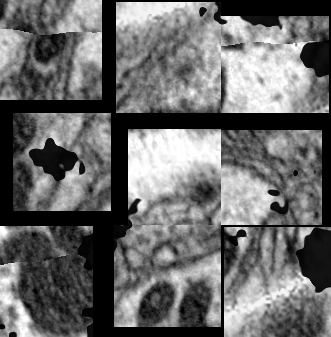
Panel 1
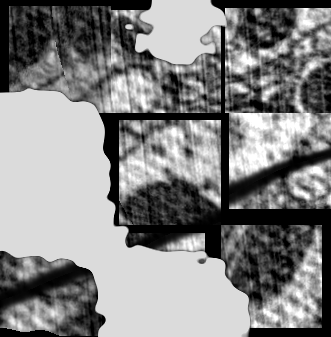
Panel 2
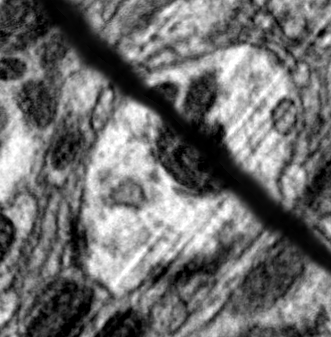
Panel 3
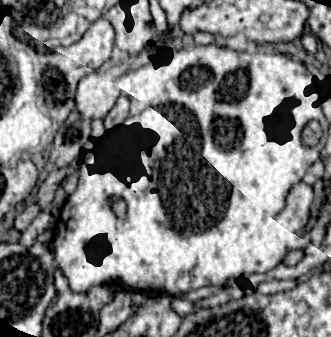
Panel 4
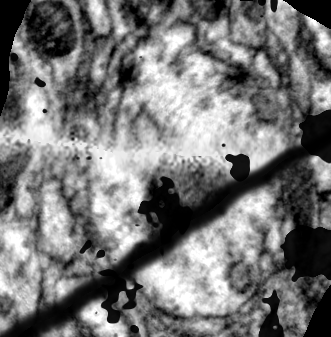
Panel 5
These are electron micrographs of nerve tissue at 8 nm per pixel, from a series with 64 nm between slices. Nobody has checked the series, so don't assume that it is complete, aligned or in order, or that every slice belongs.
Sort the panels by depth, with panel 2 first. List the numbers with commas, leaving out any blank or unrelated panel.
2, 4, 3, 1, 5

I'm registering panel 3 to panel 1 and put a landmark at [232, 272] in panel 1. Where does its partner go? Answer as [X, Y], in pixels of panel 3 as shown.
[14, 254]

